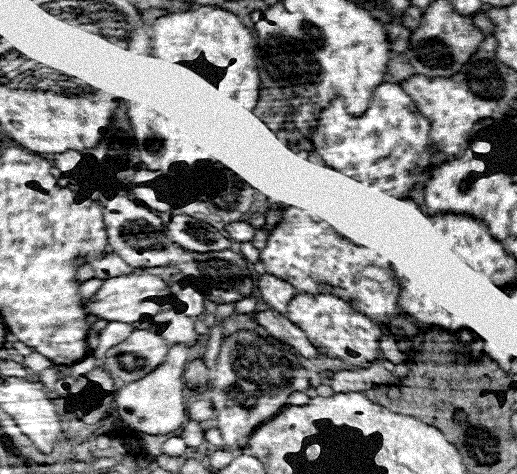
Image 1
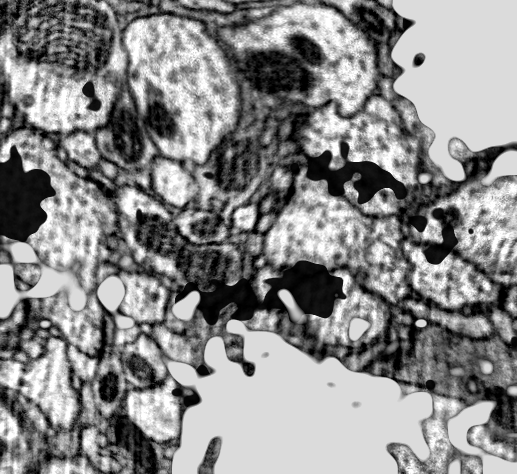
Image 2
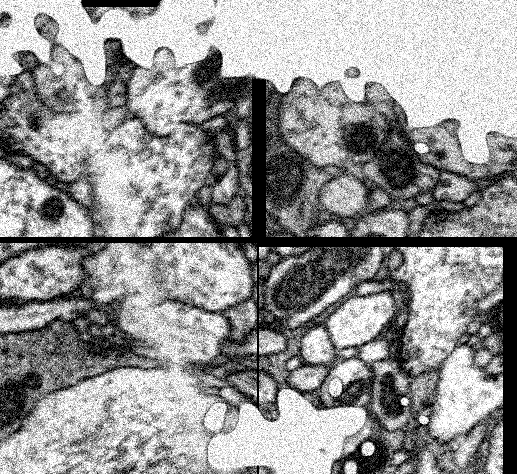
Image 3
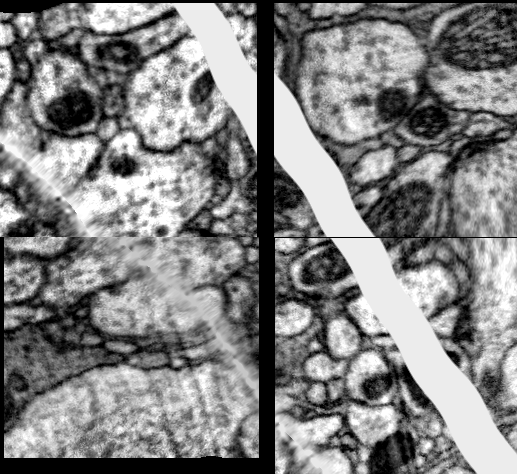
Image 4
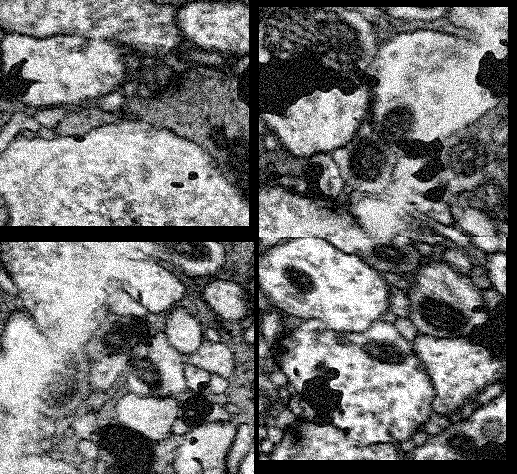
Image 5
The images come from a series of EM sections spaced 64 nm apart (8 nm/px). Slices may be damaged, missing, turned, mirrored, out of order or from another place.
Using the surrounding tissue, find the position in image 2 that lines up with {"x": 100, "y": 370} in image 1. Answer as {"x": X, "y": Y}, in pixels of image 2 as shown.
{"x": 114, "y": 367}

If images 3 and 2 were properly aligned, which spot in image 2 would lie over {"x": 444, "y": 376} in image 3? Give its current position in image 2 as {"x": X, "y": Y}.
{"x": 65, "y": 359}

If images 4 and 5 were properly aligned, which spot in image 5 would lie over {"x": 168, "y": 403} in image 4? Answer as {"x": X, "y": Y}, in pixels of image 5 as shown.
{"x": 69, "y": 172}

